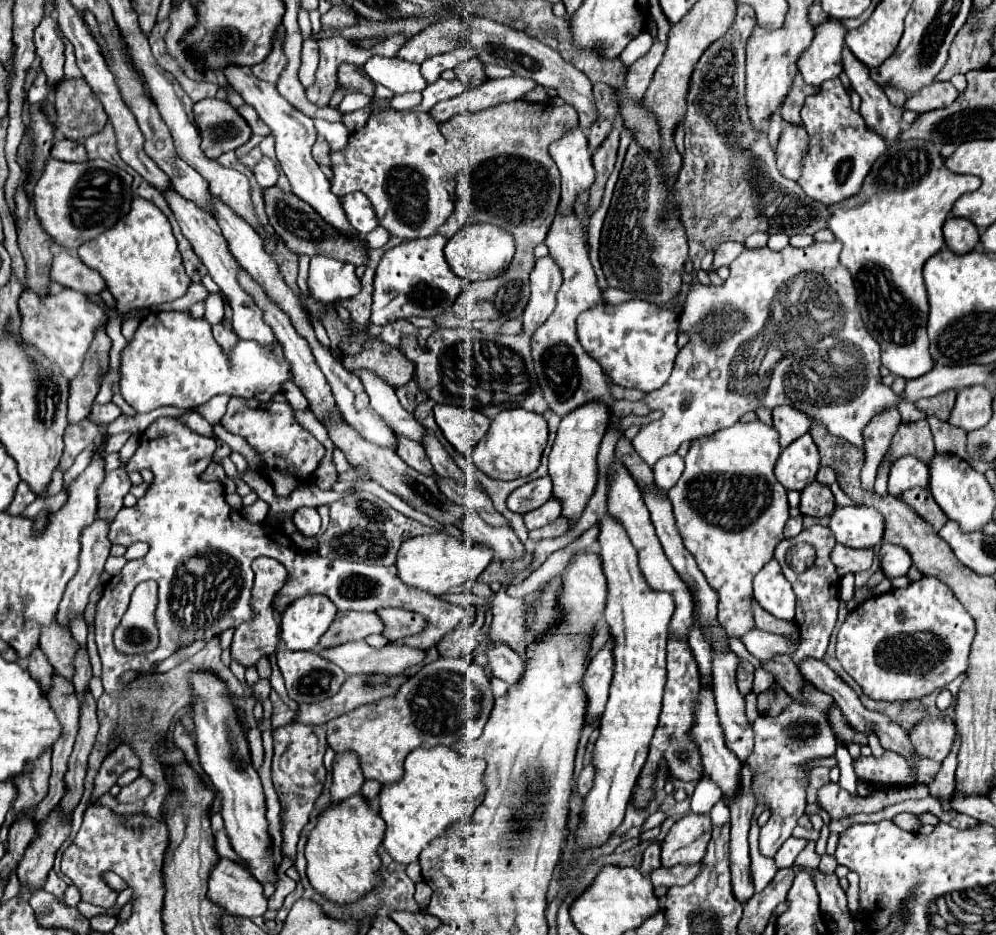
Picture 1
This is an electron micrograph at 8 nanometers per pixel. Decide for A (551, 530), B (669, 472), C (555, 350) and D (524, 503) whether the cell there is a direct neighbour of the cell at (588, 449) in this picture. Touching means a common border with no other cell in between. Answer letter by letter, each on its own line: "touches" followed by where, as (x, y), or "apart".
A: touches (569, 518)
B: apart
C: touches (587, 402)
D: touches (552, 483)

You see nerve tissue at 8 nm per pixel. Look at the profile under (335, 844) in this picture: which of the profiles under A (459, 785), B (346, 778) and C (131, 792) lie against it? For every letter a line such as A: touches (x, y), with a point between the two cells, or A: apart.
A: touches (384, 822)
B: touches (344, 799)
C: apart

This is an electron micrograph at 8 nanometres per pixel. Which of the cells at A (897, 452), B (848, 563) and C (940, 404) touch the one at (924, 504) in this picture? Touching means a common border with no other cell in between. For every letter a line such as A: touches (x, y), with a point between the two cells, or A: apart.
A: apart
B: apart
C: apart

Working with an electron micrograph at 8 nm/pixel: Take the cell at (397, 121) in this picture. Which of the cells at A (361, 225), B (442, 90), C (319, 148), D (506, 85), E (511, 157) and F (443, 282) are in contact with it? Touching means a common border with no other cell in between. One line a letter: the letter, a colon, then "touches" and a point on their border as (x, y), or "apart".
A: touches (368, 200)
B: touches (421, 110)
C: touches (330, 159)
D: touches (433, 118)
E: touches (452, 209)
F: touches (419, 237)

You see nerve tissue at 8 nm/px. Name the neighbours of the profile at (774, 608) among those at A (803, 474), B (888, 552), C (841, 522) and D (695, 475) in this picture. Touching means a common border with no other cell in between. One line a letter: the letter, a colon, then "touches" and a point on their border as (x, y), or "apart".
A: apart
B: apart
C: apart
D: touches (756, 573)

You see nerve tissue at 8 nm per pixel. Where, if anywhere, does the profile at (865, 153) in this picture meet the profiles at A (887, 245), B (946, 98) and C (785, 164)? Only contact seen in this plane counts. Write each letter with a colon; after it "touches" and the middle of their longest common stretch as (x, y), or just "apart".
A: touches (863, 180)
B: apart
C: touches (804, 151)

